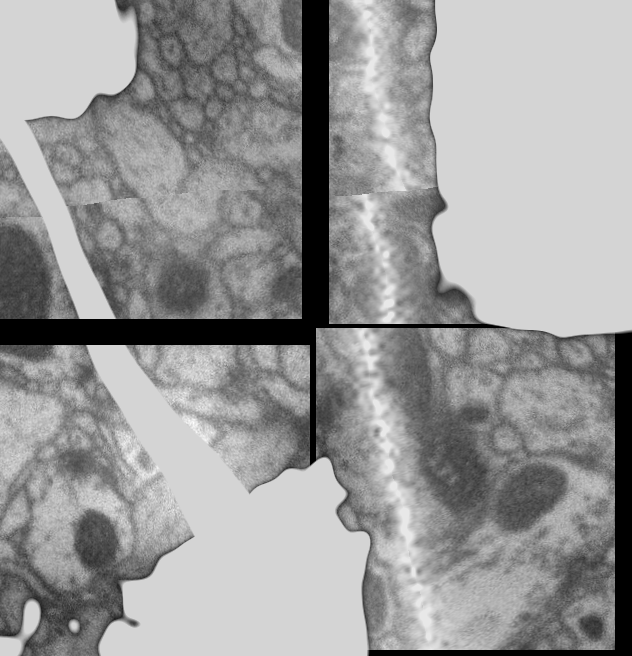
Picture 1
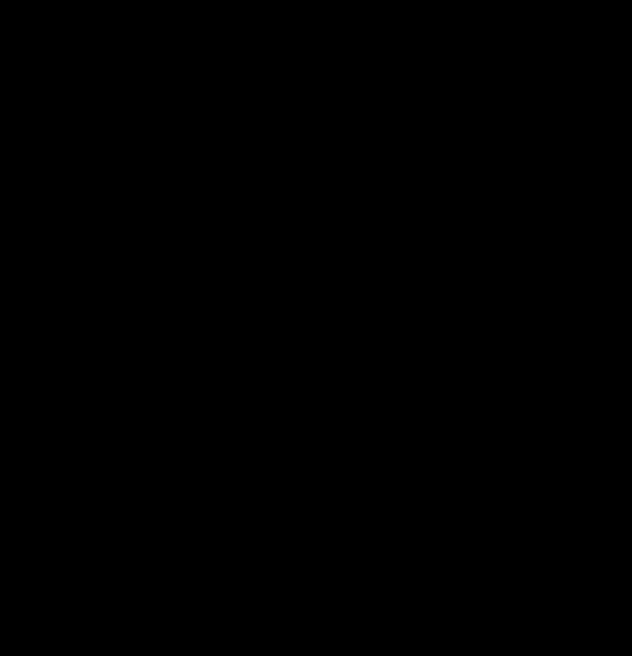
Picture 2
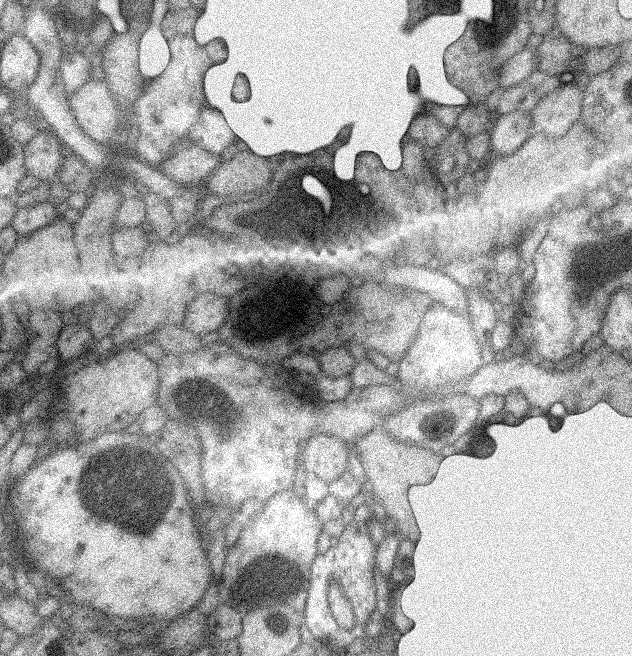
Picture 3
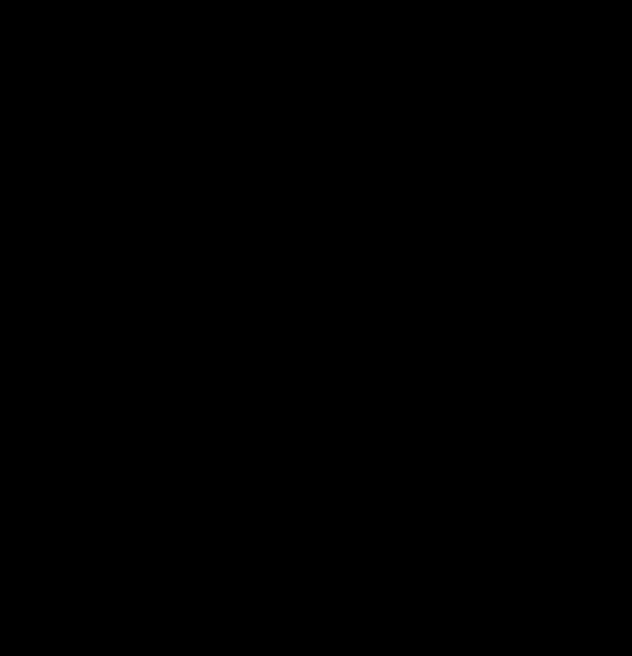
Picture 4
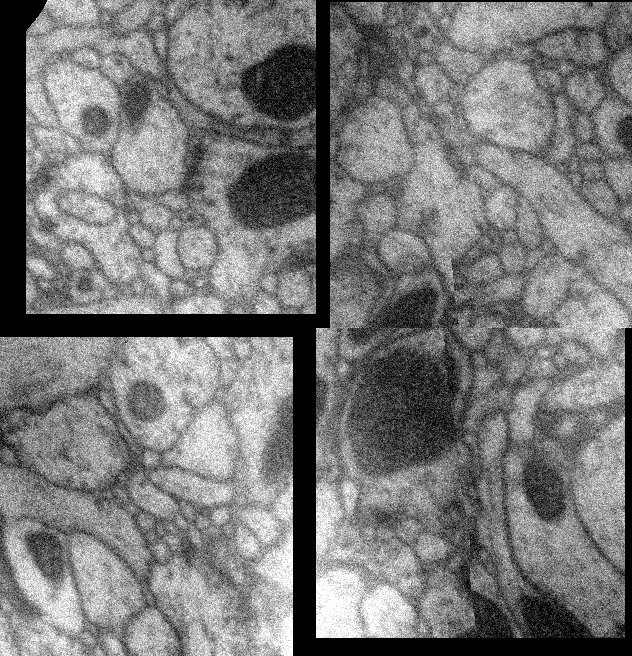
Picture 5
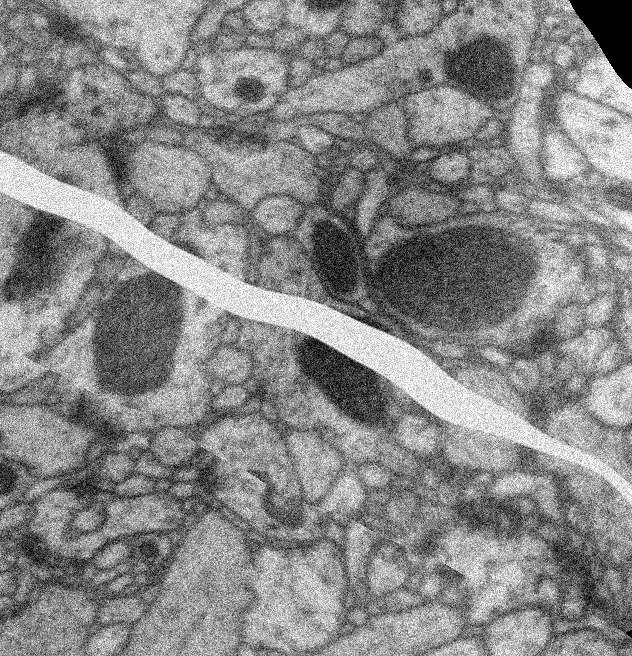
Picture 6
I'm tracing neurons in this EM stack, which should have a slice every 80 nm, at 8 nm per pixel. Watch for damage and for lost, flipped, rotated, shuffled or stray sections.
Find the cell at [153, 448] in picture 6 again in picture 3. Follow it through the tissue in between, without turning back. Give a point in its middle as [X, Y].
[326, 457]

